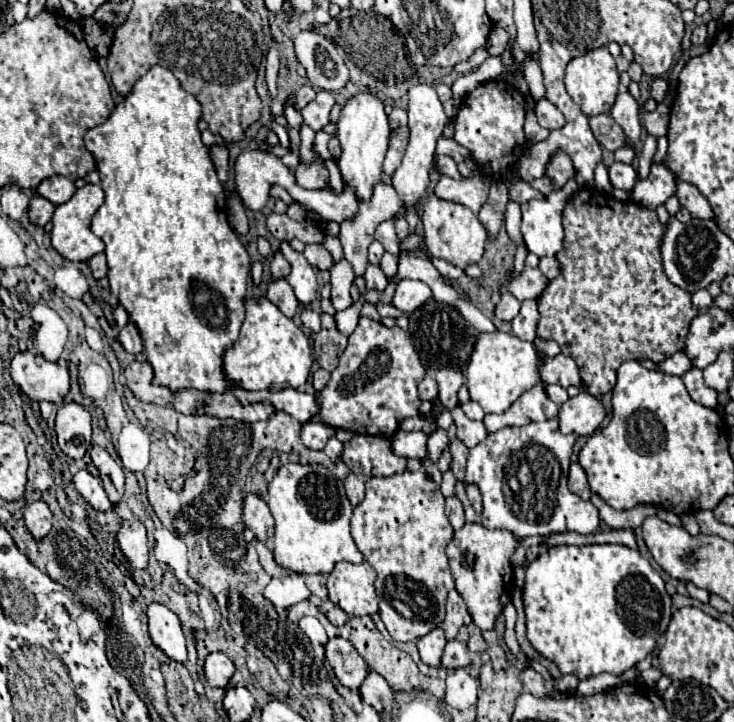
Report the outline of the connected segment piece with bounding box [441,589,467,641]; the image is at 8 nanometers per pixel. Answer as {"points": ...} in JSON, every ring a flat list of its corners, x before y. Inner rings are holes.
{"points":[[455,589,449,591,449,597,447,597,447,615,445,615,445,621,441,625,443,631,445,631,447,641,455,639,459,627,465,625,465,617,467,617,467,607,465,607,461,595]]}

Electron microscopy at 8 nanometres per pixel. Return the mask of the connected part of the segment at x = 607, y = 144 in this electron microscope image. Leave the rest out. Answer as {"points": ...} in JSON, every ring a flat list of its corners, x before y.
{"points":[[593,115,589,117,589,125,591,131,595,135,595,139,609,151,615,151,619,147,625,147,625,135,621,131,621,127,613,121,613,117,609,115]]}

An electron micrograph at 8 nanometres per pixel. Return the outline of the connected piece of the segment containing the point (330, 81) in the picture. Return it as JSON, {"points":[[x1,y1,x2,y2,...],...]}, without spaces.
{"points":[[301,31,295,37,295,55,305,67,311,85,325,91,337,91,349,83,349,69,335,43,327,37,315,31]]}

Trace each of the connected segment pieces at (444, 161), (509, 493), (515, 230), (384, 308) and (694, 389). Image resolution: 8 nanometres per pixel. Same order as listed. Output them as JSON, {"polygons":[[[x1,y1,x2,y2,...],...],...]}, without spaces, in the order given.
{"polygons":[[[439,155,439,163,437,163,437,169,441,175,447,175,447,177,453,177,453,179,463,179,463,175,457,171,457,165,451,157,447,155]],[[547,419,541,423,529,423,523,427,505,427,489,433,485,441,469,449,465,485,475,483,483,495,481,525,489,529,507,529,515,537,529,535,549,535,549,533,595,533,599,527,599,513,591,501,583,501,567,489,567,471,571,447,577,435,561,435,557,419]],[[509,201,509,203,507,203,505,229,507,229,511,241,513,241,517,247,523,245,523,235,521,235,521,209,519,209,519,203,515,203,515,201]],[[378,302,376,304,376,308,377,308,378,313,380,314,381,318,384,318,384,317,392,317,392,318,407,317,407,318,409,318,408,314,399,311,392,304,384,305,380,302]],[[689,369,683,377,683,383,695,403,701,403,705,407,717,407,717,391,707,387,703,381,703,373,699,369]]]}

